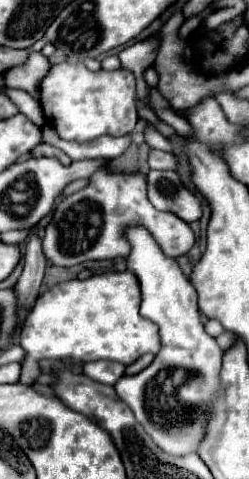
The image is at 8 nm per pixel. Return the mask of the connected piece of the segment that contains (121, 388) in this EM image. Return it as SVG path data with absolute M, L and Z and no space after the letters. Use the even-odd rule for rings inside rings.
M128 228L128 240L132 244L130 256L126 258L128 270L138 276L142 286L140 314L158 324L162 348L148 368L134 376L124 374L116 382L116 392L132 408L136 420L144 426L144 432L148 432L160 450L168 452L170 456L186 456L198 452L198 446L208 432L210 410L220 388L218 382L224 352L216 340L206 334L198 316L196 290L182 274L178 262L168 258L144 228ZM178 368L190 374L184 384L166 394L160 386L160 380L166 376L166 372L174 372Z

